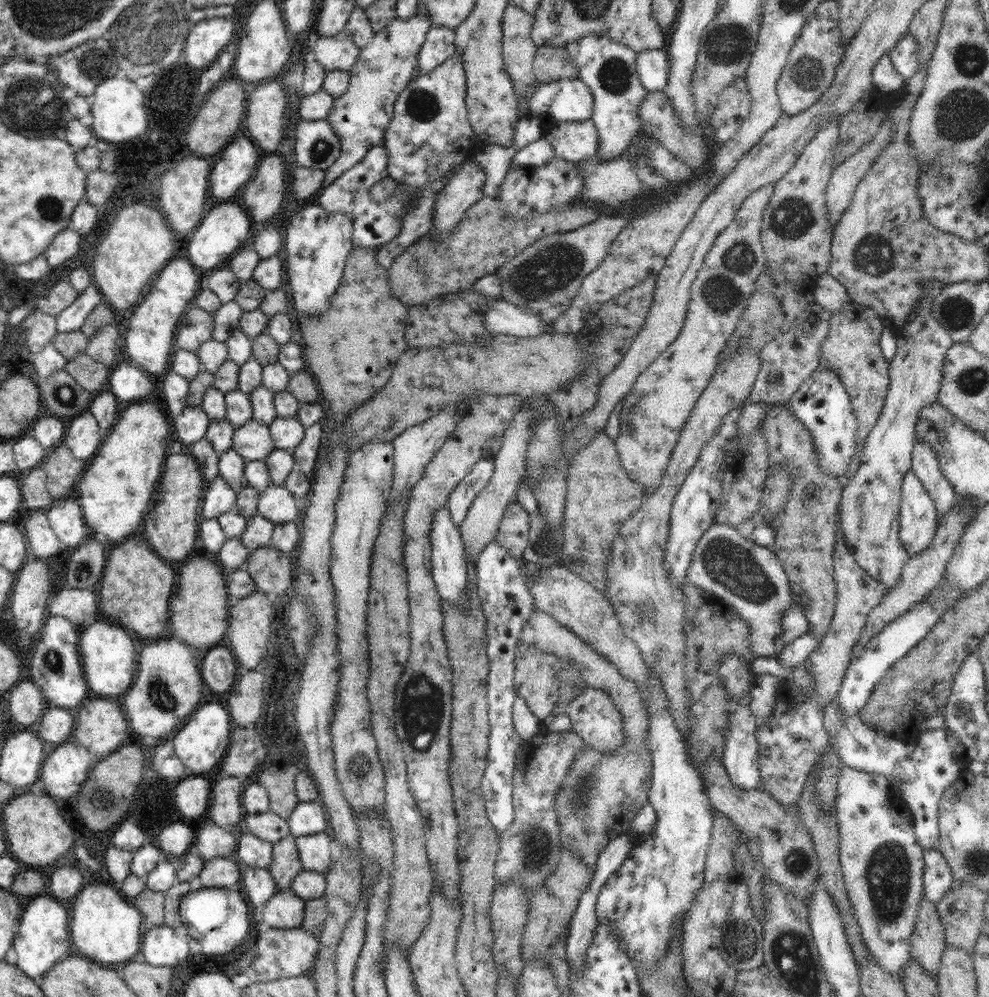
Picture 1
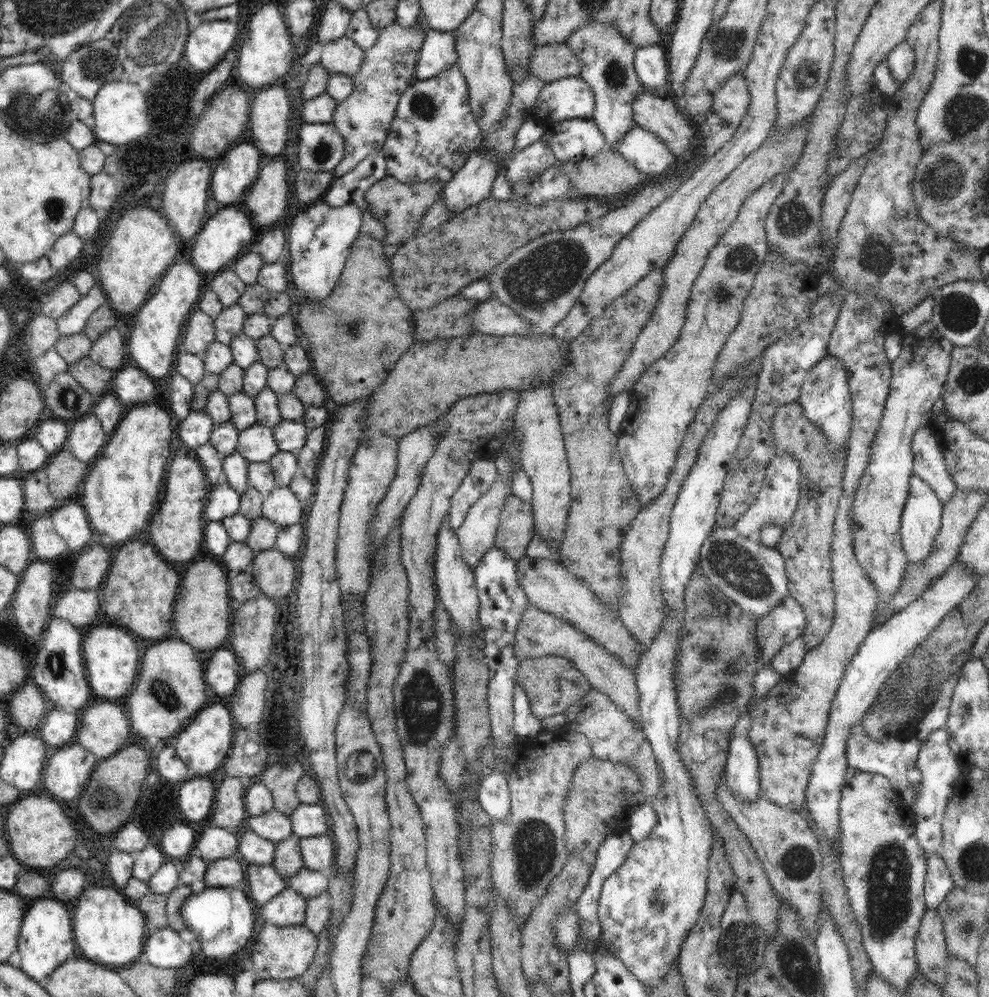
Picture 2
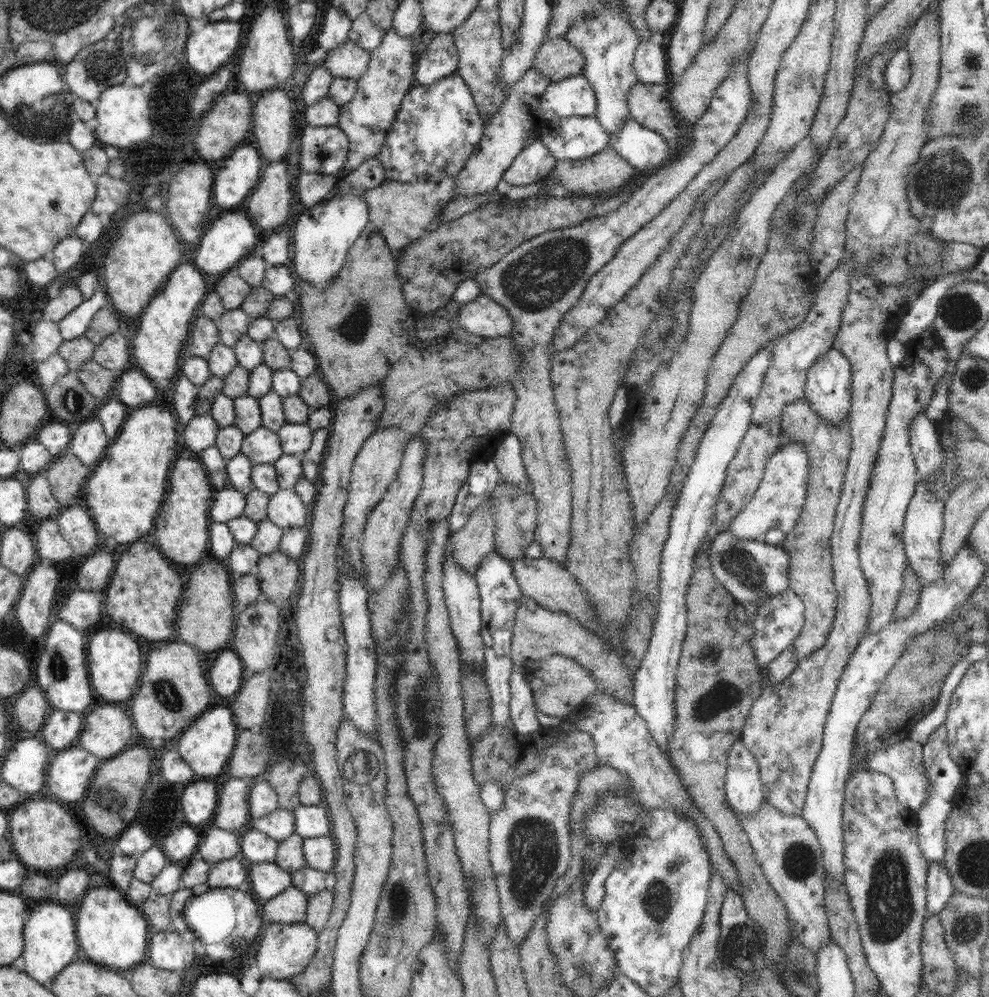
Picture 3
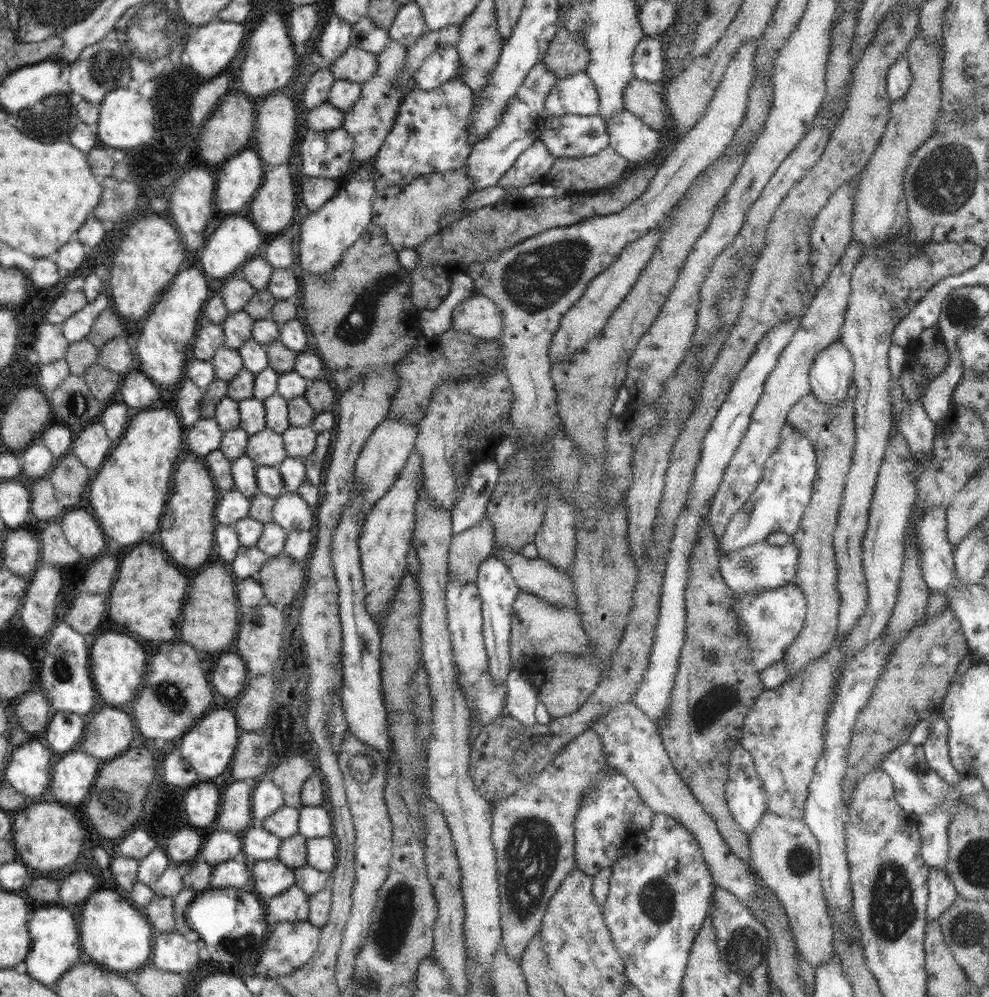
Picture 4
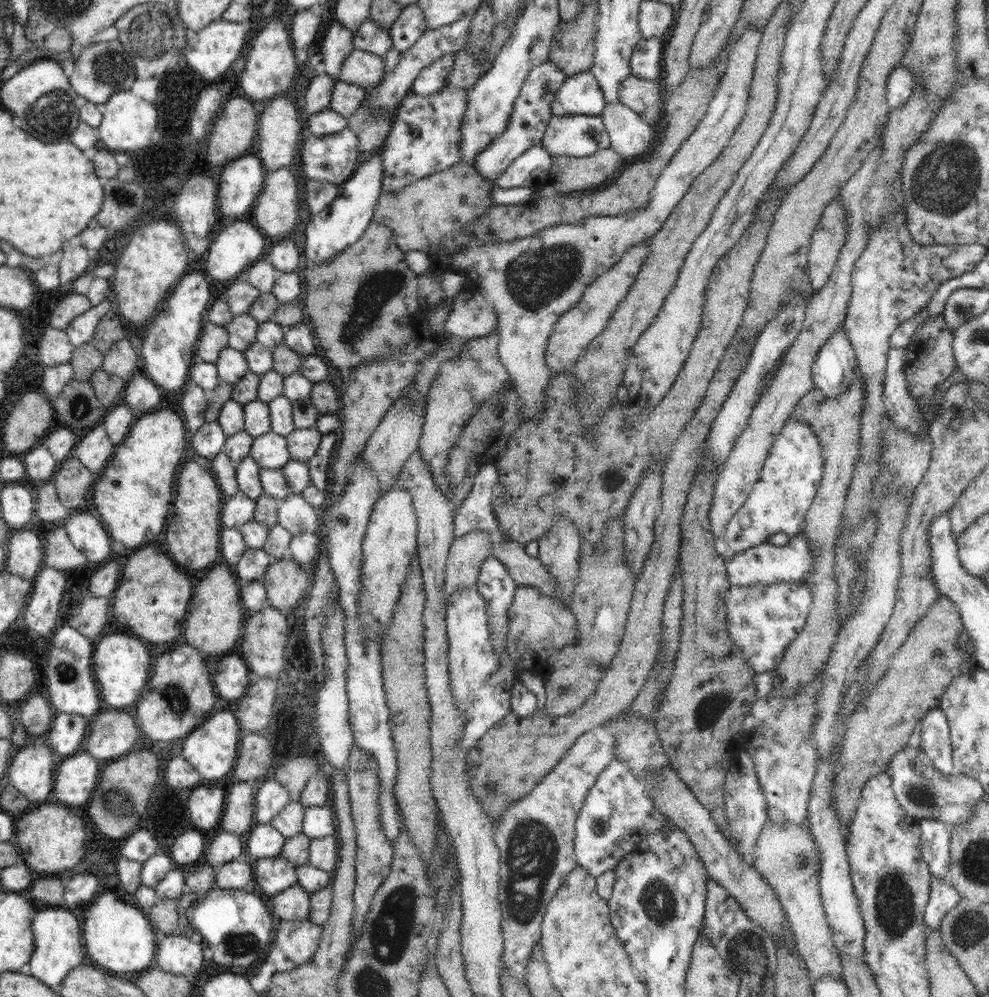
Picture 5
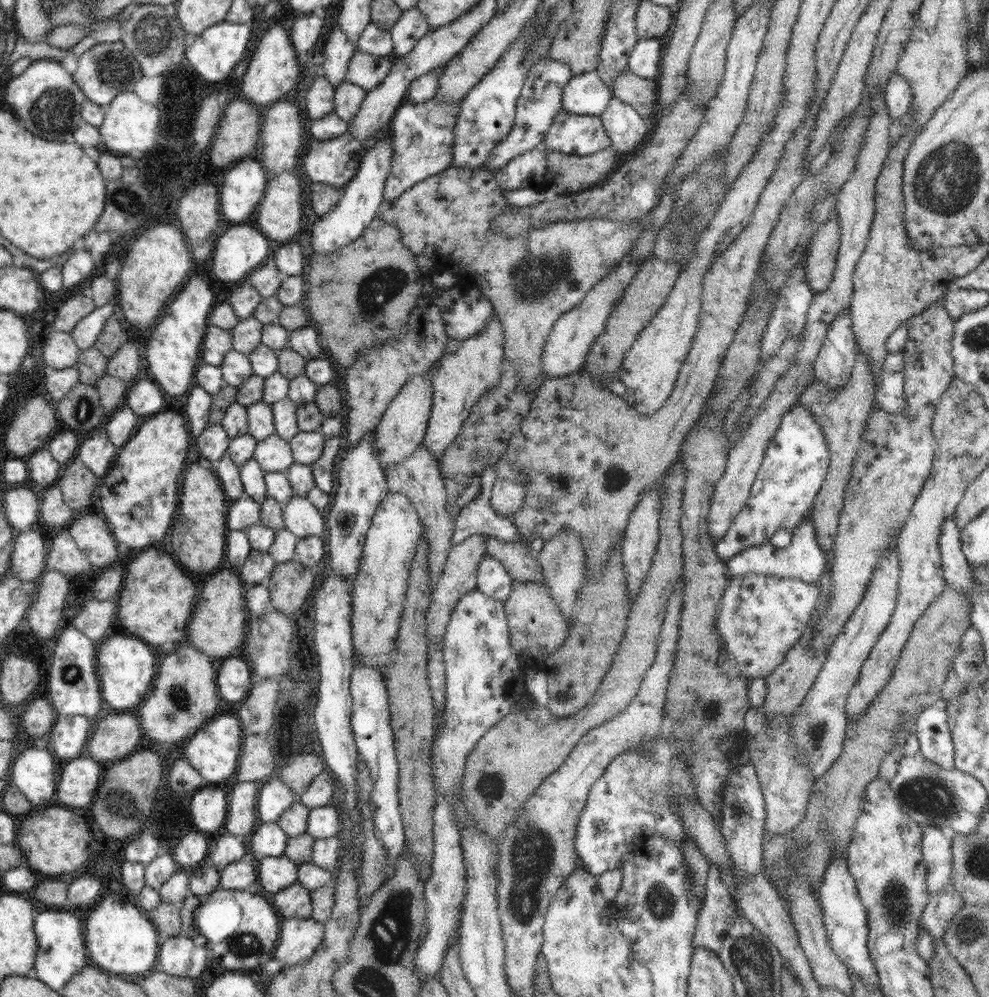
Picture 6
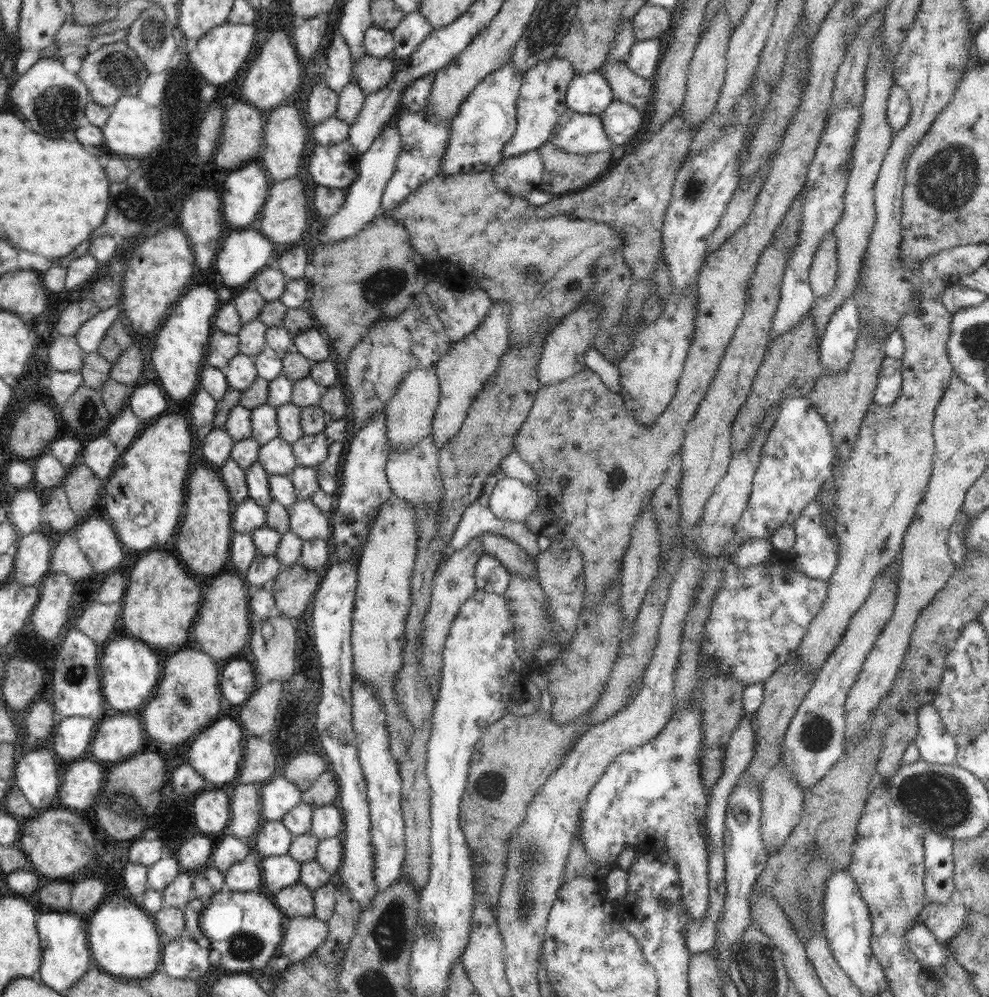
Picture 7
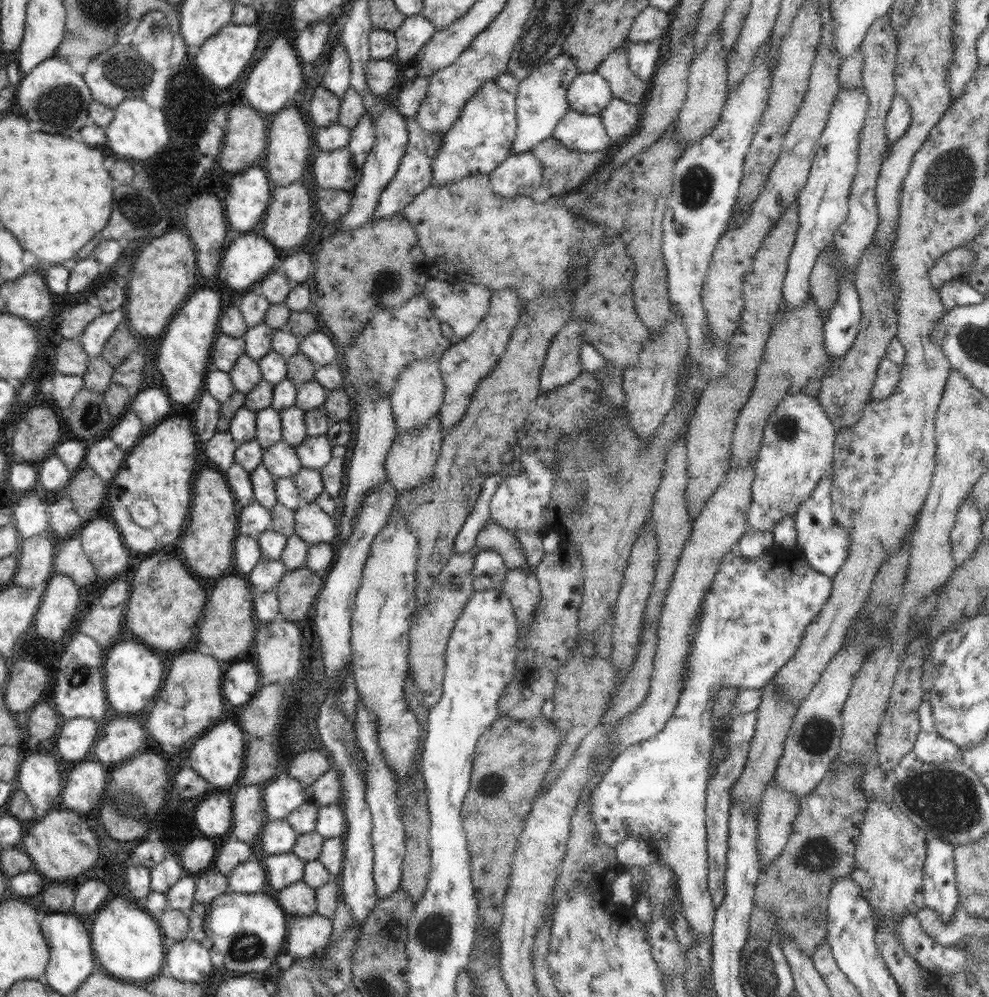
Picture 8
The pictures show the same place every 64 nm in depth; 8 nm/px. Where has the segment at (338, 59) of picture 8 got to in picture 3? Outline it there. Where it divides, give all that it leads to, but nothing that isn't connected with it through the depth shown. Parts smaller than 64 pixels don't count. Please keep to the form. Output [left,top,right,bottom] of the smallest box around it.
[316,7,351,53]

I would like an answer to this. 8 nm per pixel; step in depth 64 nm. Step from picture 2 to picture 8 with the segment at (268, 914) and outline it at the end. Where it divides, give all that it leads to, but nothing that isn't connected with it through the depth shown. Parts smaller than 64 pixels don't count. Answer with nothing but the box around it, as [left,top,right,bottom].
[276,880,316,917]

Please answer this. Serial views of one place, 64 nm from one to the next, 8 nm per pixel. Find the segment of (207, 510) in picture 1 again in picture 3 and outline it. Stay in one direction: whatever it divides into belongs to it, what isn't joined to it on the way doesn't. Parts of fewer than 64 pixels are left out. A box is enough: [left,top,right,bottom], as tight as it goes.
[209,487,246,523]

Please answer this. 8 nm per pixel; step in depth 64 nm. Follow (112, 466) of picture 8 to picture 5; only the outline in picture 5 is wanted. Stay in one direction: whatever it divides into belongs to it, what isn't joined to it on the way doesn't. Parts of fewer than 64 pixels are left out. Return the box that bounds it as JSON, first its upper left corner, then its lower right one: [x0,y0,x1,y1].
[70,425,116,474]

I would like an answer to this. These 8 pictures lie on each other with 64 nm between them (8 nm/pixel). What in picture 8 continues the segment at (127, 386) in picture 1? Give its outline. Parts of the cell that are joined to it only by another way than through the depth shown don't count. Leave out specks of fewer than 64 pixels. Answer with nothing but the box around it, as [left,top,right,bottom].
[129,388,170,429]

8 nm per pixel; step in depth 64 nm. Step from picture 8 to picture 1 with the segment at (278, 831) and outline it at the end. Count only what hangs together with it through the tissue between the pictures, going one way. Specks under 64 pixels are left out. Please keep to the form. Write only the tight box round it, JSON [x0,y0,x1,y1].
[234,833,272,869]

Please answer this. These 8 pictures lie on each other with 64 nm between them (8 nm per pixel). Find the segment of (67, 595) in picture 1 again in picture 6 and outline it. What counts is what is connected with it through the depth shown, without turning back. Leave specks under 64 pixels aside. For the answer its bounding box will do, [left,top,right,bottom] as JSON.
[72,600,118,643]

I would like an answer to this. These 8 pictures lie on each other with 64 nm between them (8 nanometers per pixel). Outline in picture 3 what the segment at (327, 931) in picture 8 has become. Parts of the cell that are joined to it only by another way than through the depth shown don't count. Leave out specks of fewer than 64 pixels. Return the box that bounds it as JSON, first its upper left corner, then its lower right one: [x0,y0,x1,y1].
[255,923,318,980]

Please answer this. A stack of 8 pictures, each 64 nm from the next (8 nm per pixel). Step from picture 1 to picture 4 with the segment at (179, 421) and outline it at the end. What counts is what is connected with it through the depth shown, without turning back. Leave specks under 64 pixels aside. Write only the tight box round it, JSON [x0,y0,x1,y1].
[185,418,223,456]

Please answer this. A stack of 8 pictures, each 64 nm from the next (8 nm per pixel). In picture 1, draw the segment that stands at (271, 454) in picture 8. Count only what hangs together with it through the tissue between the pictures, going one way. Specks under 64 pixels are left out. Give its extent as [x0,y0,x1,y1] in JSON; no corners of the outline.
[231,419,275,461]

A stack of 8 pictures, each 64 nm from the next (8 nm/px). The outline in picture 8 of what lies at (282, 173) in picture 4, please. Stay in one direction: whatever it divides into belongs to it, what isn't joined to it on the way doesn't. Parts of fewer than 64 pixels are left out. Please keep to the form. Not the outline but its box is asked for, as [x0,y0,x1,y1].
[261,180,312,250]

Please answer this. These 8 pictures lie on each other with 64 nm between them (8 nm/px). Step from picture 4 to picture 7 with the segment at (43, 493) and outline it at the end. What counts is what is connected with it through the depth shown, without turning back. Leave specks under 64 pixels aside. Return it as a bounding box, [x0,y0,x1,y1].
[44,486,82,533]

